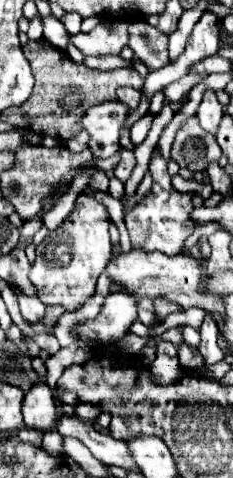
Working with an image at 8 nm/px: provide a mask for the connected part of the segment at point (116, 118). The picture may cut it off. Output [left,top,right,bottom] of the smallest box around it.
[81,100,131,158]

